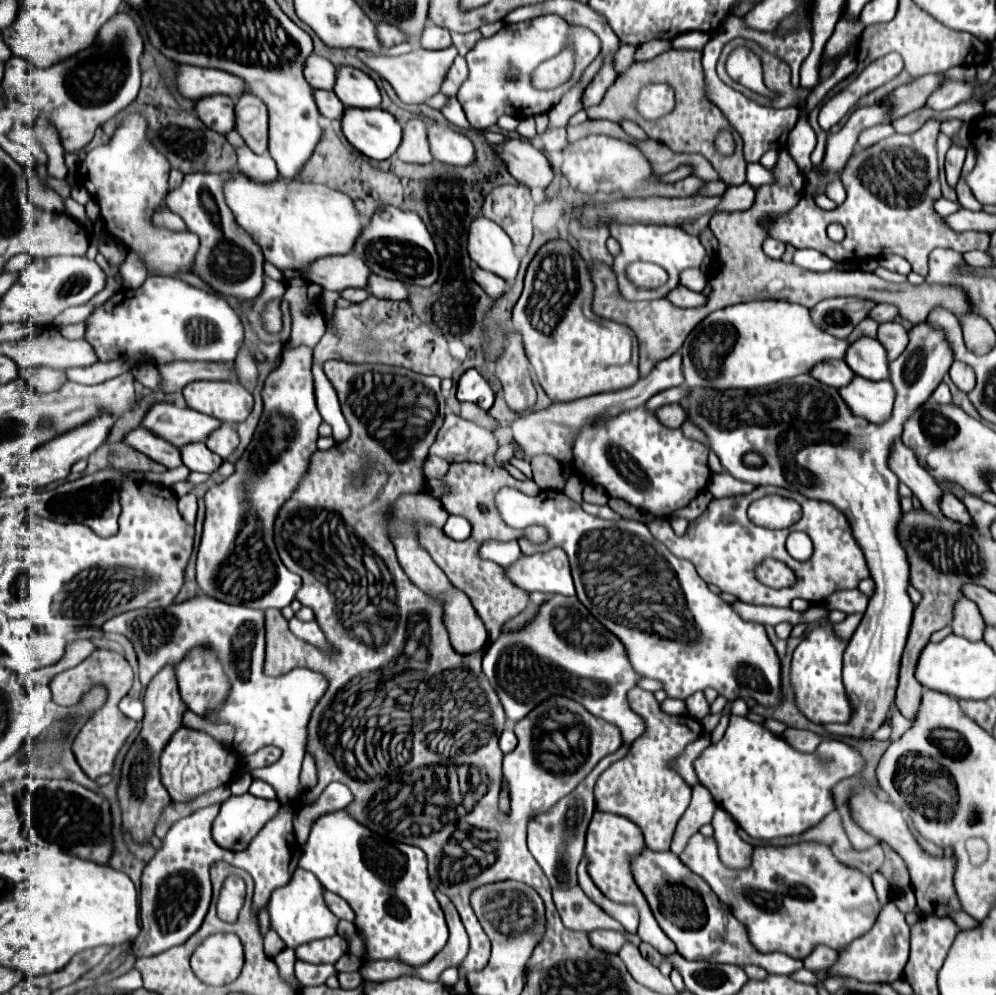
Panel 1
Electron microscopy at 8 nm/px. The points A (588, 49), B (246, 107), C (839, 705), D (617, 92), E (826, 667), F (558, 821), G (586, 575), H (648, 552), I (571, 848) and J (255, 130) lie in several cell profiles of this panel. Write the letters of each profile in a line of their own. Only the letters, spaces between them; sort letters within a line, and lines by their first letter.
A
B J
C E
D
F I
G H

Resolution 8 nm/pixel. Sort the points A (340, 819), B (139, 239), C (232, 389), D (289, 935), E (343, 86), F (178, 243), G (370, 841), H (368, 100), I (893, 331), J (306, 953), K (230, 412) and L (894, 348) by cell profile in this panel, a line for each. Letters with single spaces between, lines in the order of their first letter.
A G
B F
C K
D
E H
I L
J

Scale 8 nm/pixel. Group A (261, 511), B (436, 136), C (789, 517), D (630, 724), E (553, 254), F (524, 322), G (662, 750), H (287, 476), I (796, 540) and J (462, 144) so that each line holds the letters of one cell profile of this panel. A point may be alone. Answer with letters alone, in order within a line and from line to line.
A H
B J
C
D
E F
G
I

